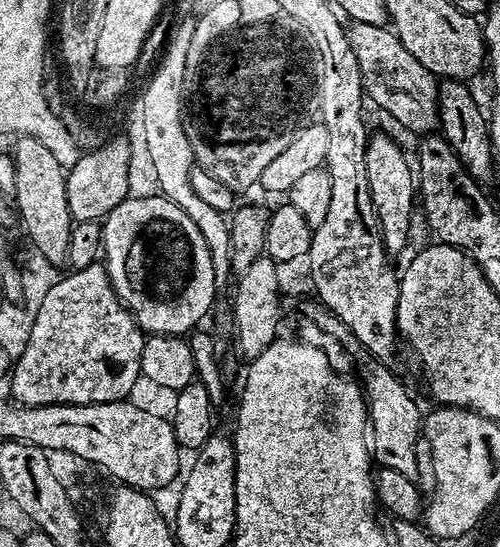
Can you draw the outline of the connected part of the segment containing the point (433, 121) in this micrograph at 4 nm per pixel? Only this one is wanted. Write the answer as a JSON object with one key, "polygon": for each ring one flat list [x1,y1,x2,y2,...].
{"polygon":[[352,22,347,37,357,55,357,69,361,69,363,93,376,108,391,113,402,125,418,133,431,133,439,126,439,83,405,45,390,26]]}

